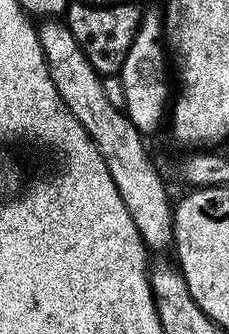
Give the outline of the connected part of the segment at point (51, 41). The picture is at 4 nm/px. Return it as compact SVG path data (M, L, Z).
M41 20L38 32L50 79L65 107L74 115L74 119L78 119L78 123L82 123L82 127L86 127L90 139L98 147L110 171L110 179L114 179L114 187L118 187L118 195L122 195L122 203L126 203L126 211L130 211L130 219L134 219L134 227L138 227L138 235L149 250L164 249L167 245L169 248L174 241L174 197L168 194L168 185L160 176L157 162L152 157L148 158L148 149L144 146L145 134L140 133L134 123L130 123L127 113L114 98L106 95L105 78L94 71L94 67L90 67L90 59L82 55L78 39L74 39L63 20Z

